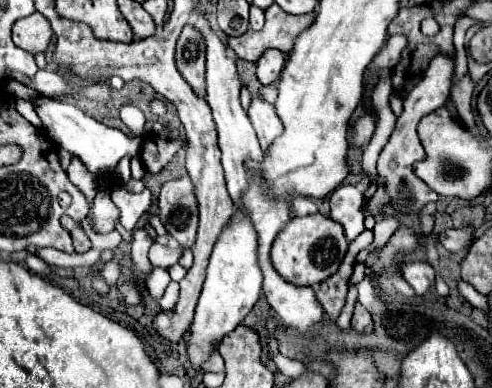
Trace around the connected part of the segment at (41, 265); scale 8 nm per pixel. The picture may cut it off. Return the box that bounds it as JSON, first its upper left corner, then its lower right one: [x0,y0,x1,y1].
[25,256,49,274]

